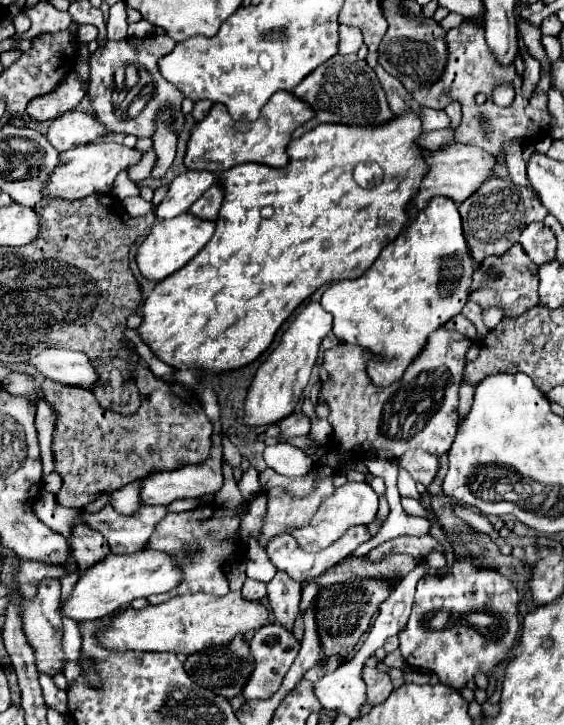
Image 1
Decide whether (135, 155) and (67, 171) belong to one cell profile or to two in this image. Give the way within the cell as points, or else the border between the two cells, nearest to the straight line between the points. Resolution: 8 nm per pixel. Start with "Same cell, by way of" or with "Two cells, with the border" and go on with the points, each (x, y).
Same cell, by way of (112, 160)

